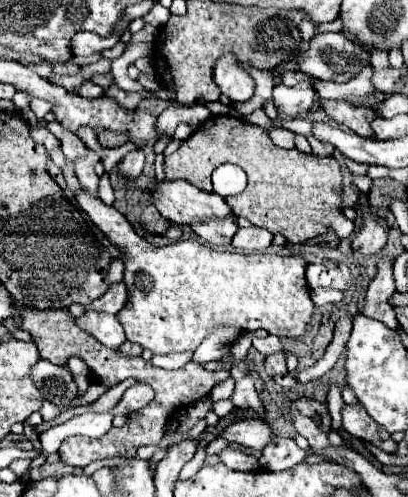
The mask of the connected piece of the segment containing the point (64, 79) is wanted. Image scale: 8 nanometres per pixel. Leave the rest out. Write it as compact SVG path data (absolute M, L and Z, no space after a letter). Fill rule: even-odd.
M52 72L52 74L48 76L48 80L50 80L52 84L56 84L56 86L66 88L70 94L78 94L78 88L80 88L84 82L90 82L92 78L84 78L82 72L76 72L76 74L72 74L72 76L68 76L68 74L56 76L56 74Z

